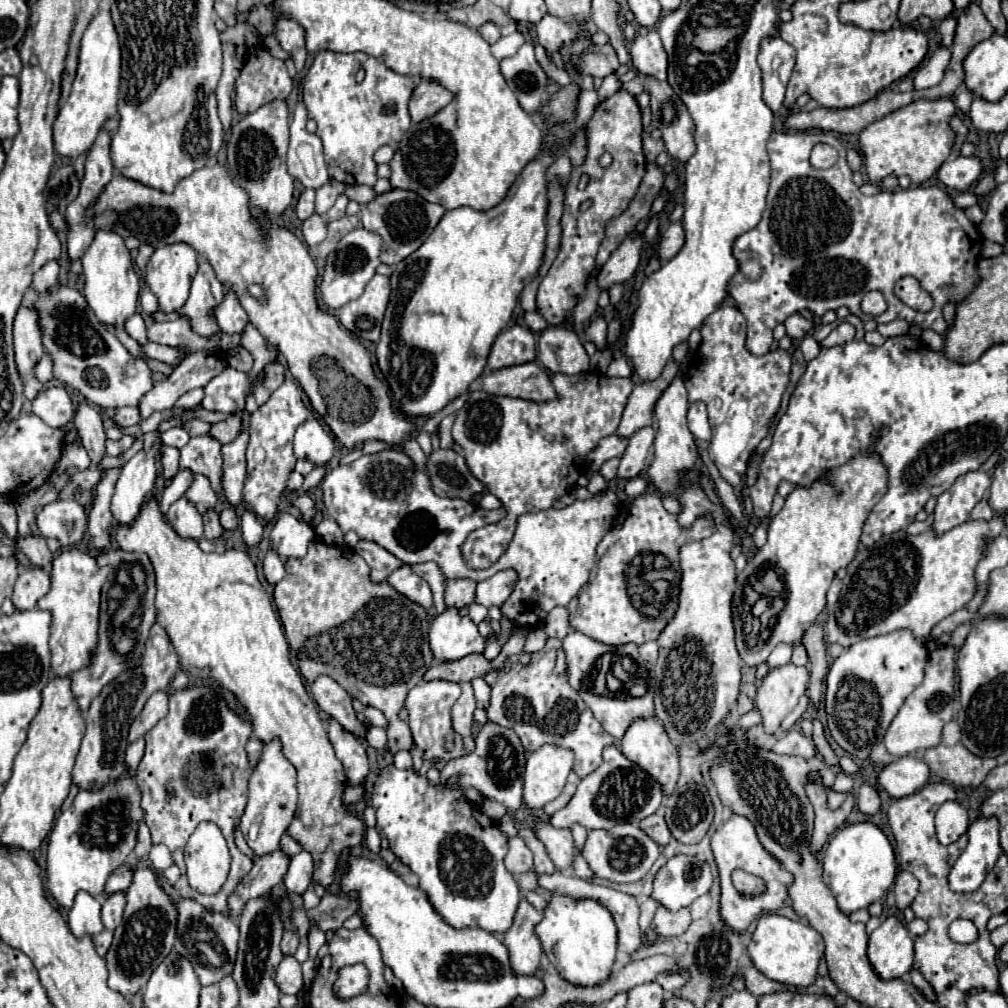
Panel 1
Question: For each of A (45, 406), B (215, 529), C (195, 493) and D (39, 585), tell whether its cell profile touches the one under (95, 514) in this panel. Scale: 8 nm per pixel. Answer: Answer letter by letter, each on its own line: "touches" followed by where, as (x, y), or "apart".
A: apart
B: apart
C: apart
D: apart

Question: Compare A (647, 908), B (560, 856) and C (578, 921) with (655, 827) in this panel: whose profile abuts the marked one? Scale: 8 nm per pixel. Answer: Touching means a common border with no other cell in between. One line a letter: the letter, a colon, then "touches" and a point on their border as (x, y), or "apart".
A: apart
B: apart
C: apart

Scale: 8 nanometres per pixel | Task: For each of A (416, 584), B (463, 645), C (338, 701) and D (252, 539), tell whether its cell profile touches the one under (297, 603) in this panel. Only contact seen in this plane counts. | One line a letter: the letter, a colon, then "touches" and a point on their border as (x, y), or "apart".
A: touches (407, 597)
B: touches (428, 641)
C: touches (333, 679)
D: apart

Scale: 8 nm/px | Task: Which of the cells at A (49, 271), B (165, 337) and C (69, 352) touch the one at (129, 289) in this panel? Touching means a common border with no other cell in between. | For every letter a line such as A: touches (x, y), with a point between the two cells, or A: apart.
A: apart
B: apart
C: touches (92, 310)

